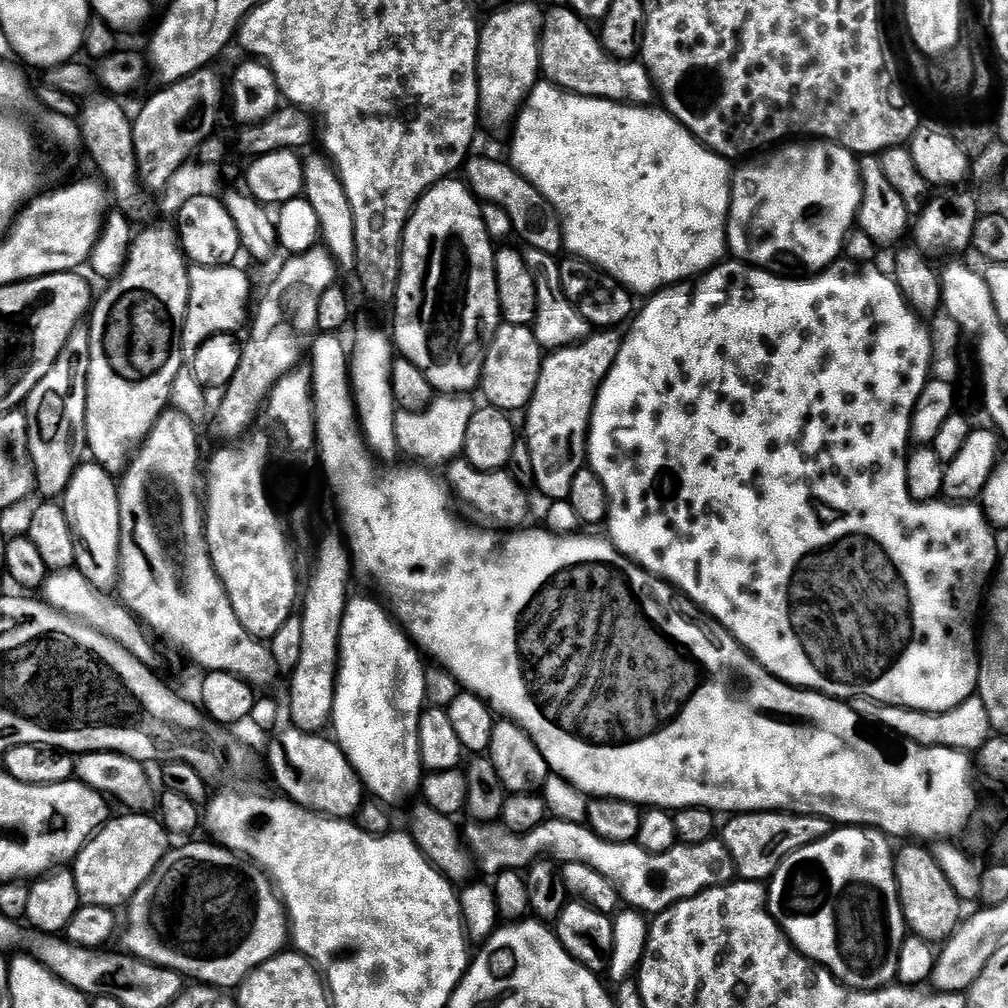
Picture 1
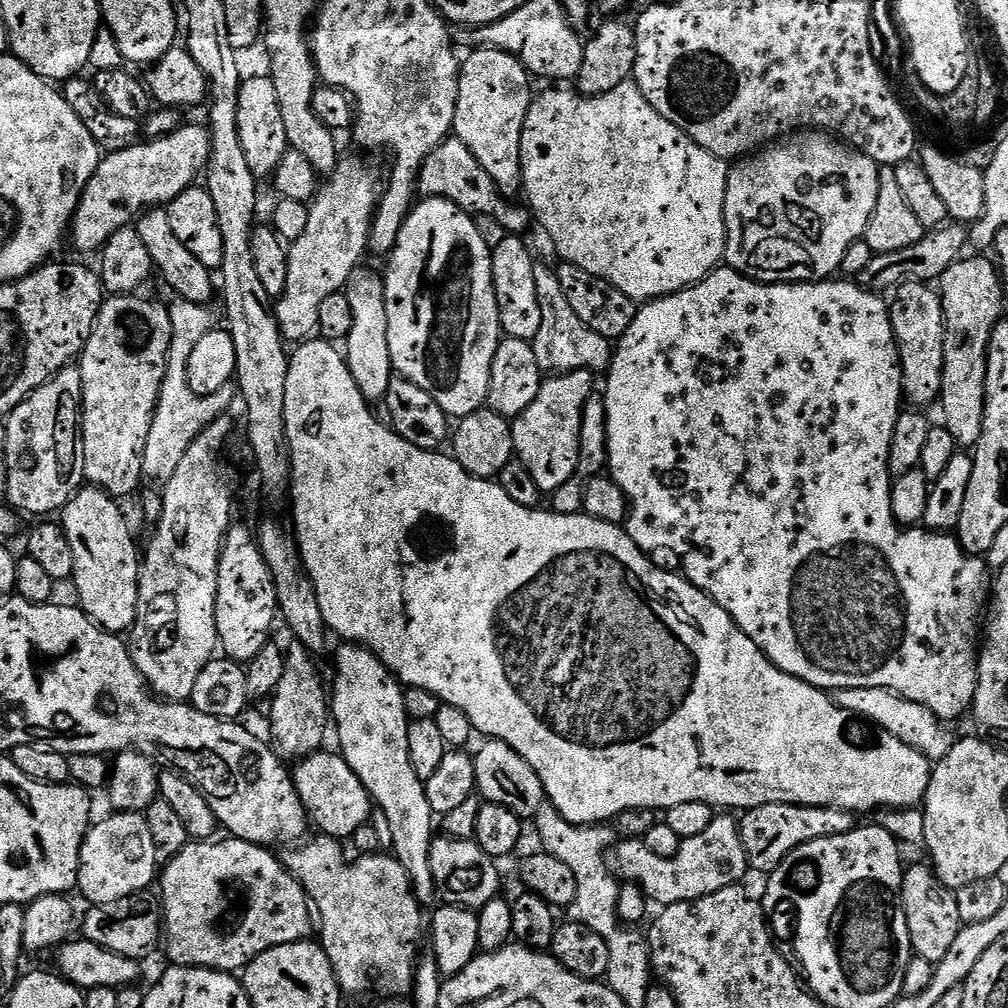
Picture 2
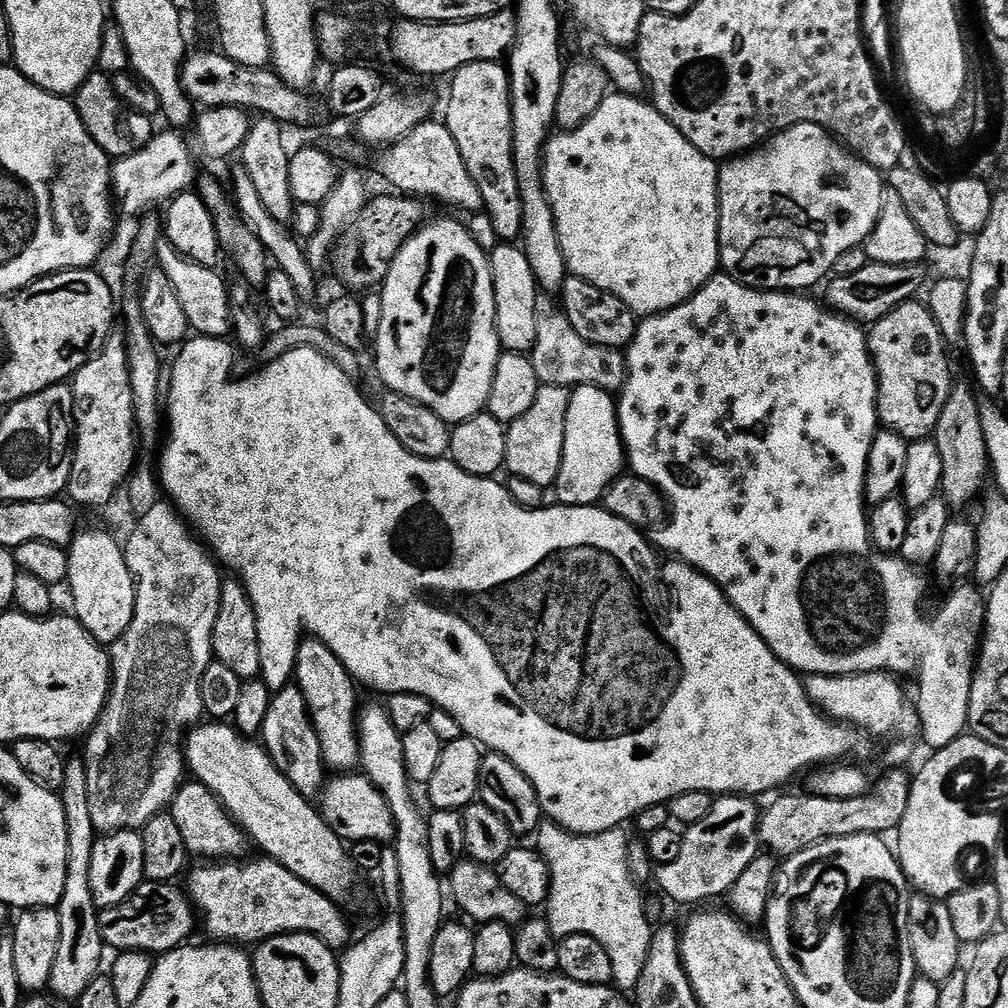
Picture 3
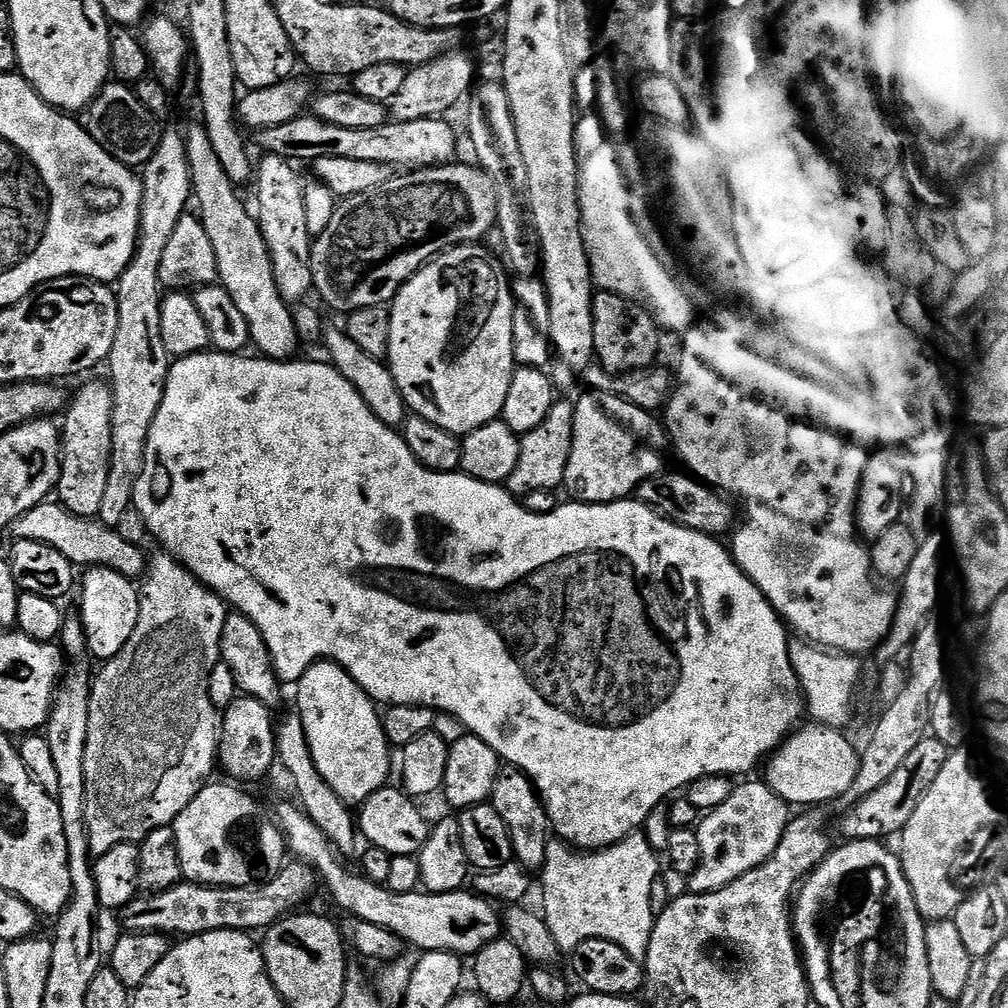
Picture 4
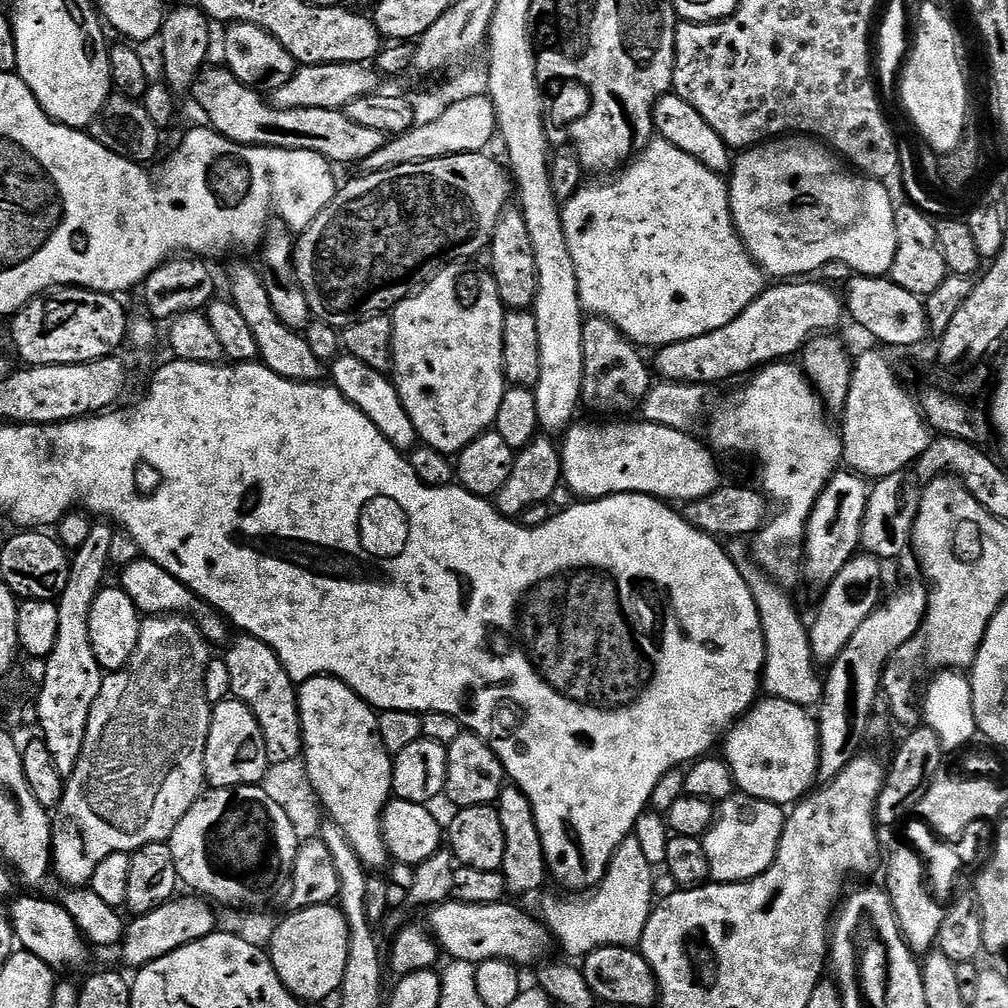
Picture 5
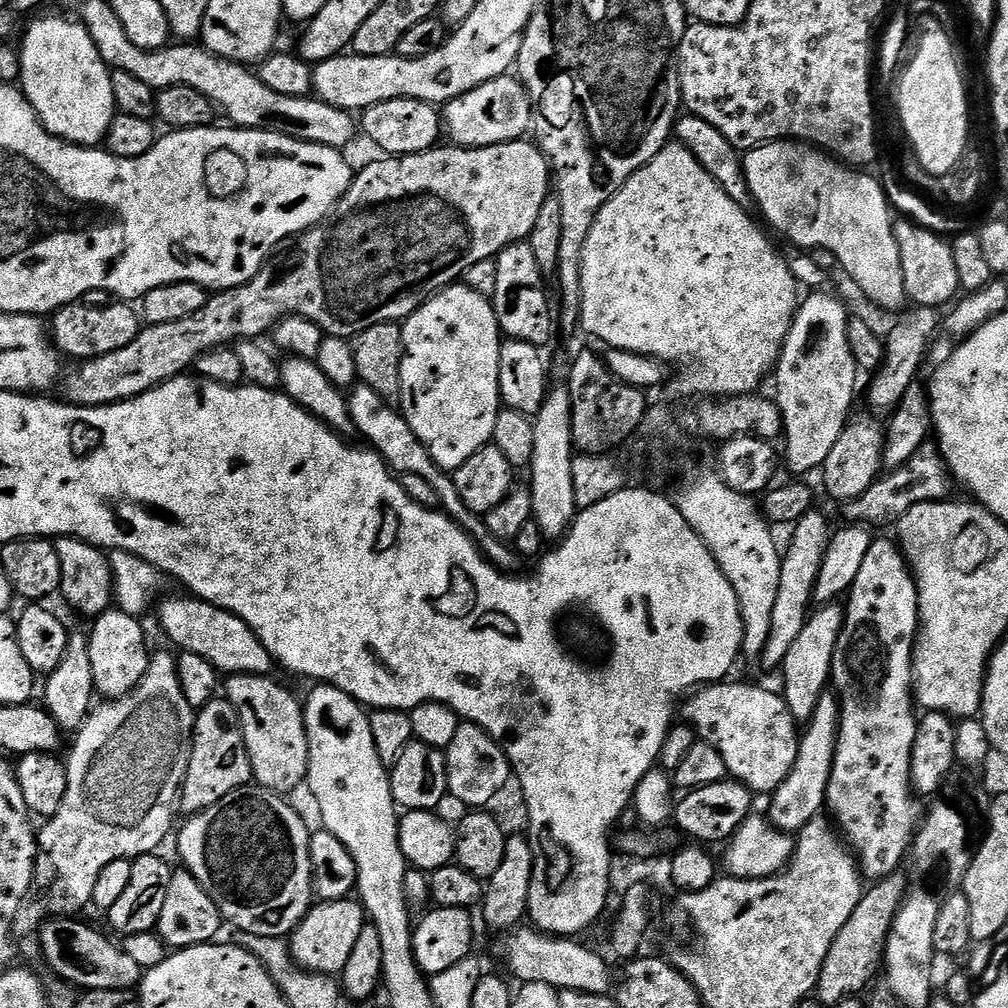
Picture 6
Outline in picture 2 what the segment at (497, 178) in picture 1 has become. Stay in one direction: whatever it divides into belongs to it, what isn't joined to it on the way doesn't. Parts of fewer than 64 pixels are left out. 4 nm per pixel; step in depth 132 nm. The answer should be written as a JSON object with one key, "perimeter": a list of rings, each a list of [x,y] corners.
{"perimeter":[[[449,138],[439,144],[426,158],[426,162],[420,168],[418,188],[425,197],[443,196],[444,199],[454,202],[464,212],[473,217],[489,216],[501,223],[505,233],[521,235],[532,222],[532,216],[527,207],[516,206],[513,201],[504,197],[494,186],[490,174],[478,166],[478,158],[466,150],[466,146],[460,140]]]}

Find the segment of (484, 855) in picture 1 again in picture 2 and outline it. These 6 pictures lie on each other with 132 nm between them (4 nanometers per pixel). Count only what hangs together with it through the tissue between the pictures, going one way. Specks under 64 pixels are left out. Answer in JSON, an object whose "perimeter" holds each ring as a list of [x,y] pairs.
{"perimeter":[[[717,815],[710,826],[698,834],[698,838],[682,840],[678,854],[669,860],[658,858],[658,854],[650,854],[643,839],[621,839],[611,849],[610,867],[621,881],[639,884],[647,899],[659,906],[697,900],[723,888],[739,885],[743,881],[740,879],[749,875],[750,869],[746,850],[742,850],[739,823],[728,816],[731,815]]]}

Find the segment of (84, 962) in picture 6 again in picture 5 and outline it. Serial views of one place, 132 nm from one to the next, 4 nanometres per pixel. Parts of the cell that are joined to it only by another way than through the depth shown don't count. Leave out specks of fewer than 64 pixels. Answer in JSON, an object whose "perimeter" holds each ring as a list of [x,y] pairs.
{"perimeter":[[[24,896],[21,900],[13,899],[10,904],[10,921],[15,943],[23,951],[34,954],[53,970],[60,968],[80,968],[90,951],[80,927],[70,918],[63,903],[52,900],[39,900],[36,896]]]}

